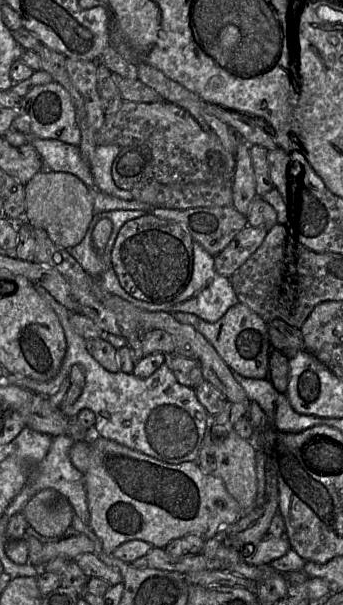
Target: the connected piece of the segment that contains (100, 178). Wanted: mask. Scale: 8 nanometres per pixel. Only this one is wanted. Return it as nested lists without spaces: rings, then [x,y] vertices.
[[[117,145],[97,146],[90,161],[90,169],[95,189],[123,200],[132,200],[132,193],[119,188],[112,178],[112,165],[120,150],[121,147]]]

